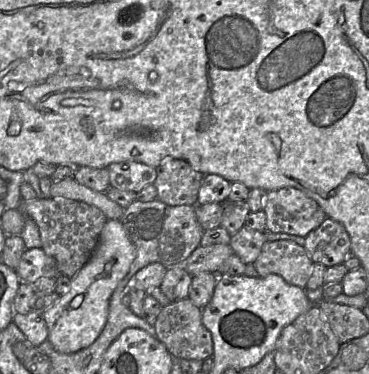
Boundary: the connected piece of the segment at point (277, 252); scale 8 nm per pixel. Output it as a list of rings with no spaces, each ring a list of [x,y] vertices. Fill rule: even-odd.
[[[288,240],[267,241],[253,265],[261,278],[277,275],[302,289],[313,271],[313,261],[305,248]]]

